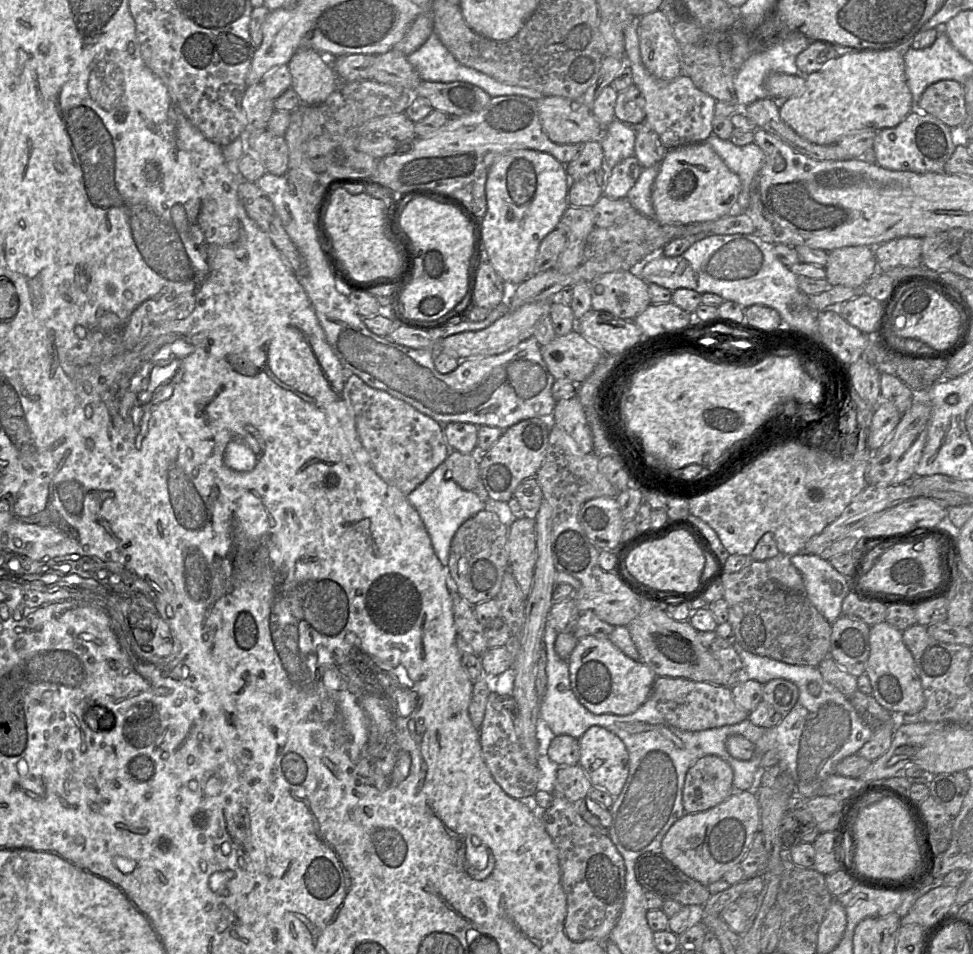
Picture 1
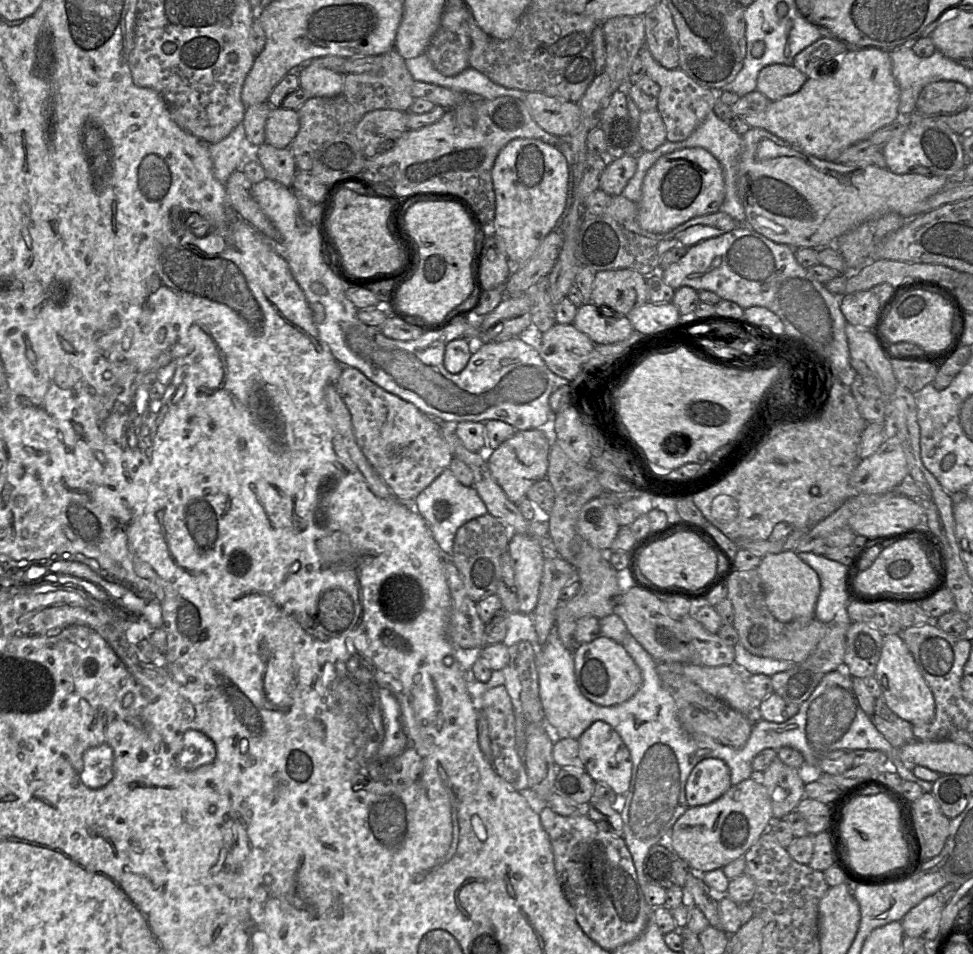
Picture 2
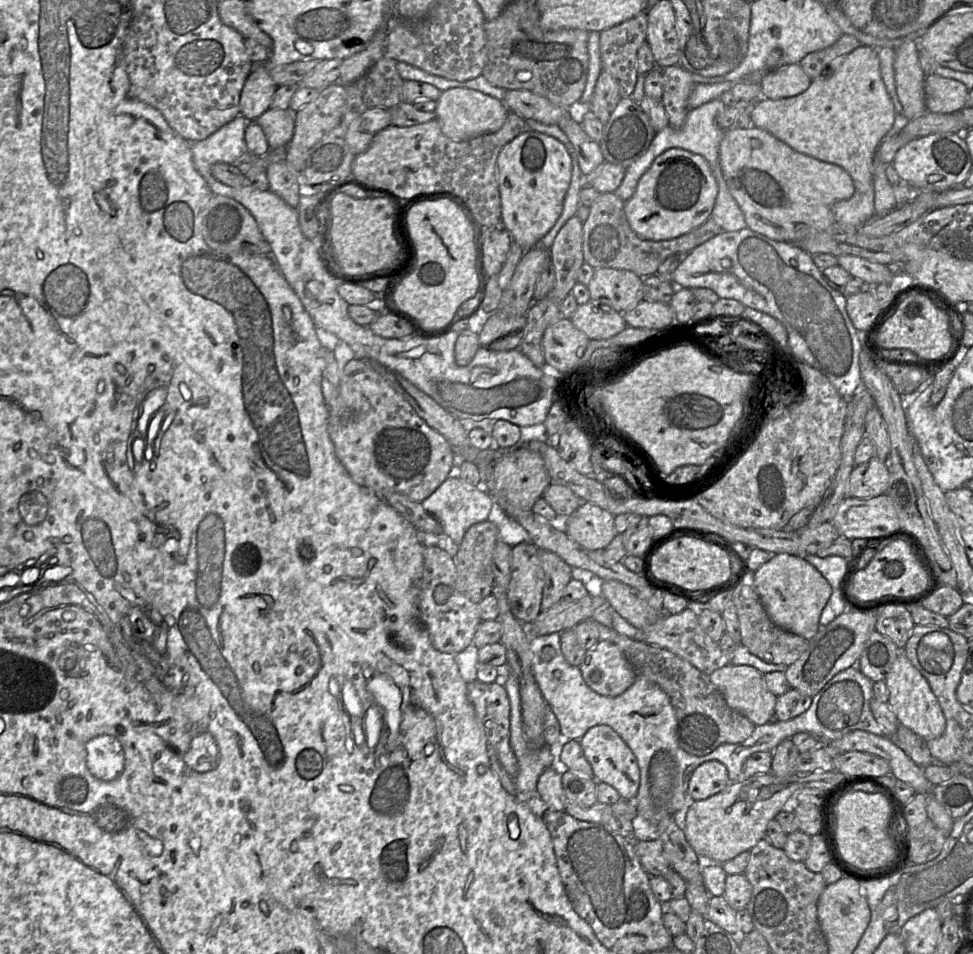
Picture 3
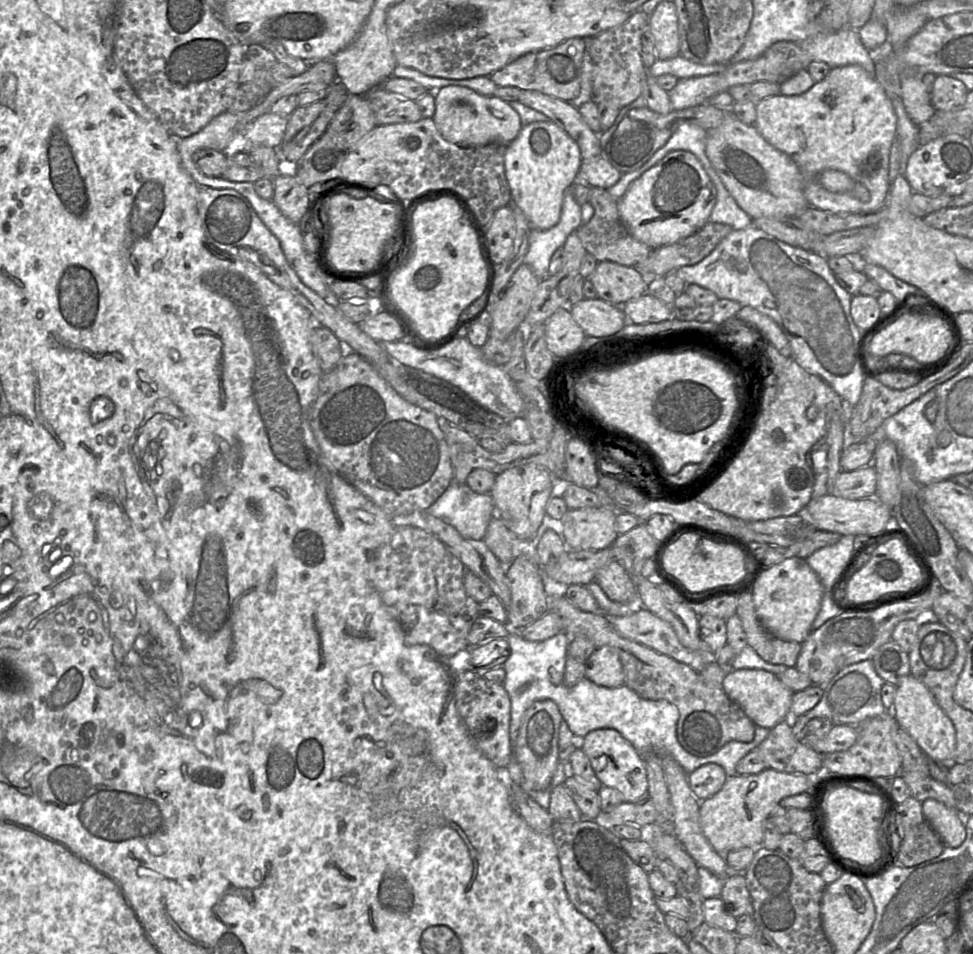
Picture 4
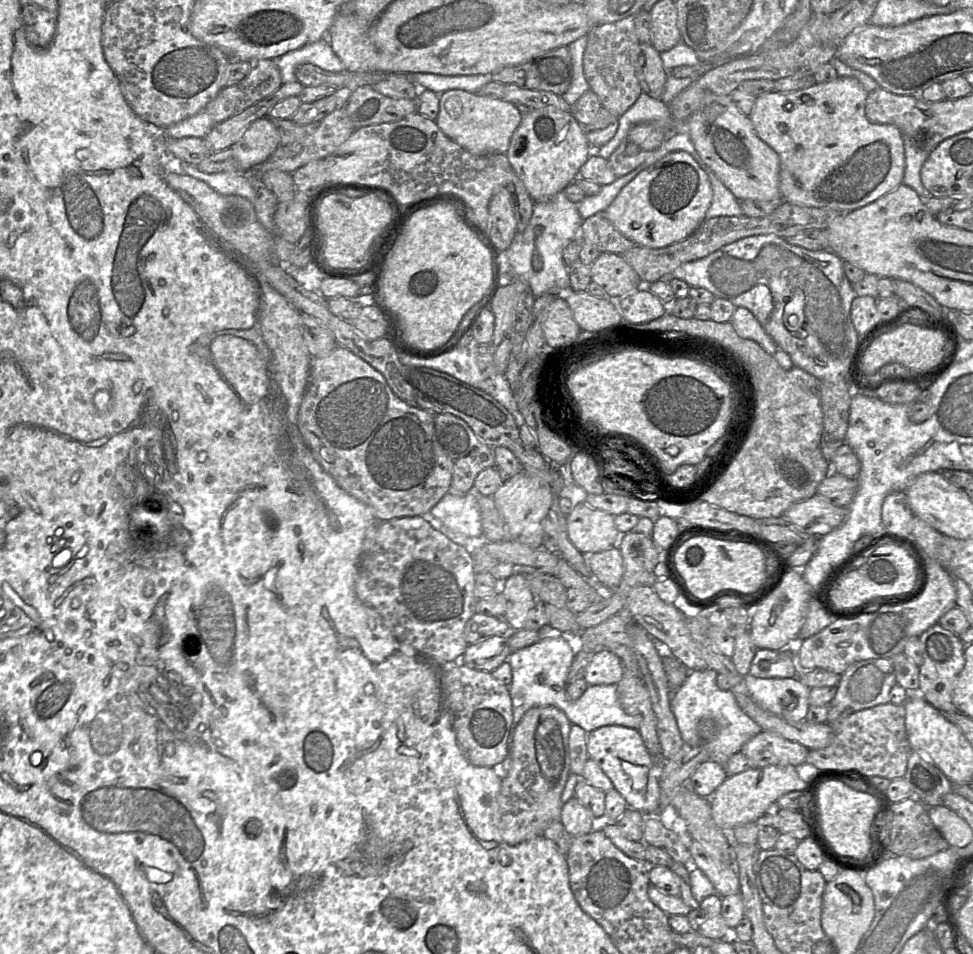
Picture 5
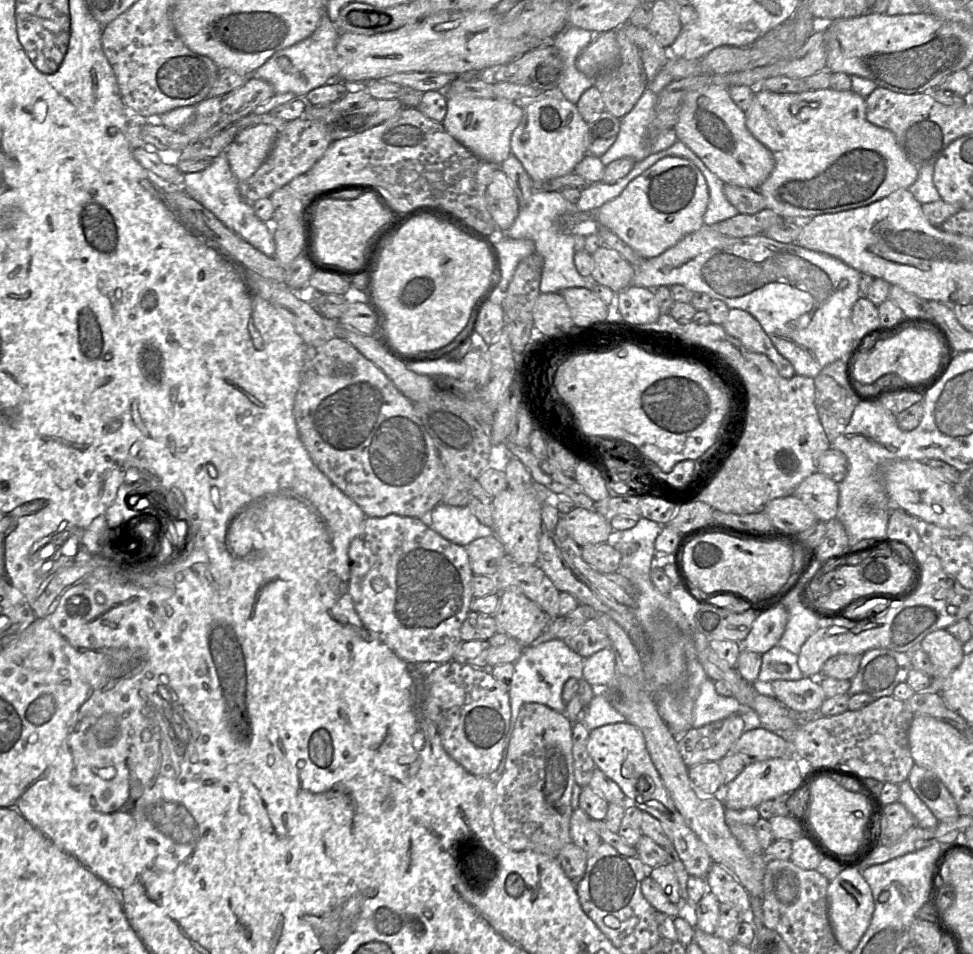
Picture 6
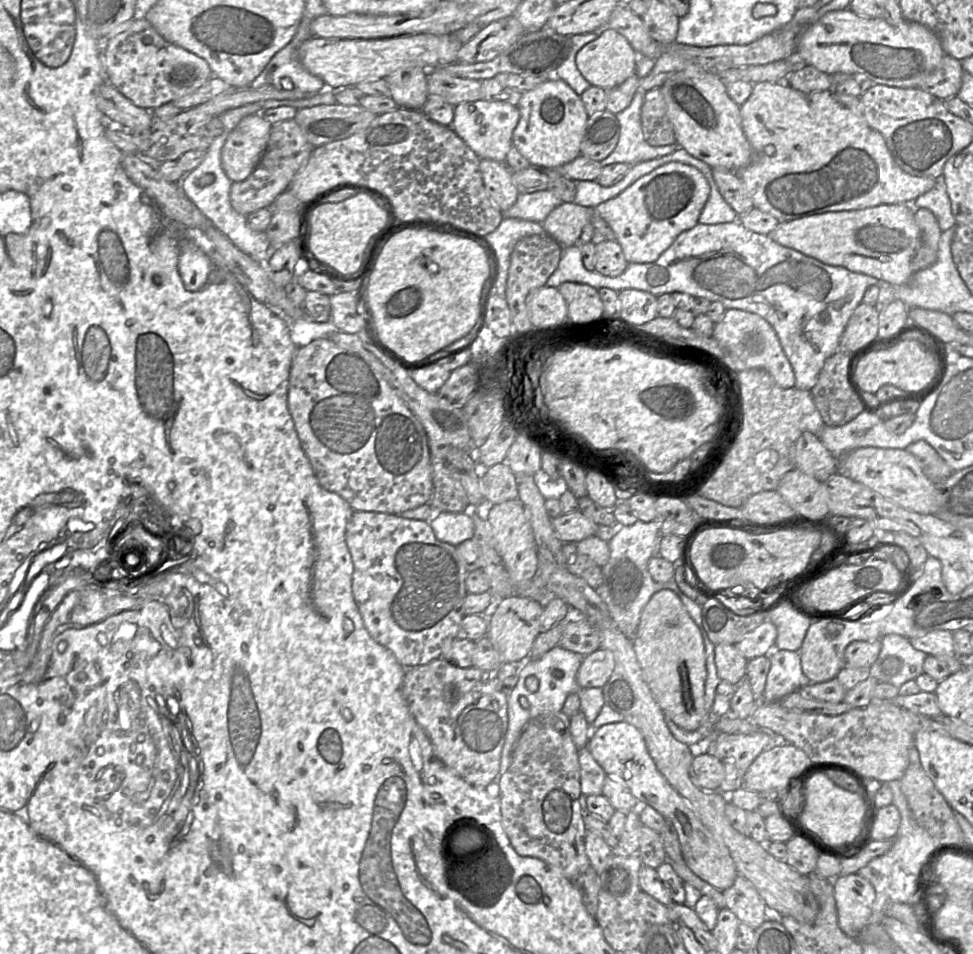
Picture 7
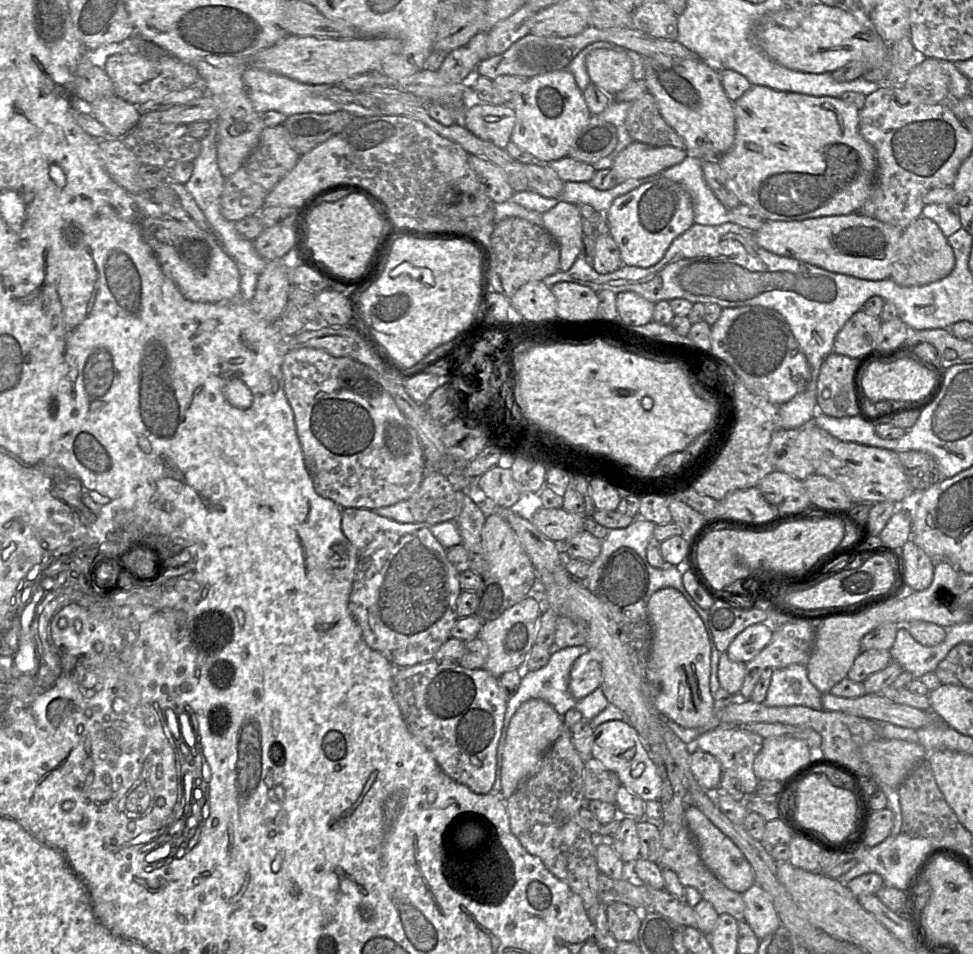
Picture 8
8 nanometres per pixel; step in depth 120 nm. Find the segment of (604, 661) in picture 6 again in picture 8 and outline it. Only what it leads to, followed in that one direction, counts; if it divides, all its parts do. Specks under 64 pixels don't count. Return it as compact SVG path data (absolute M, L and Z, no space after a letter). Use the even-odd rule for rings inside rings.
M592 649L581 655L570 671L569 690L576 699L582 699L601 687L603 682L601 656Z

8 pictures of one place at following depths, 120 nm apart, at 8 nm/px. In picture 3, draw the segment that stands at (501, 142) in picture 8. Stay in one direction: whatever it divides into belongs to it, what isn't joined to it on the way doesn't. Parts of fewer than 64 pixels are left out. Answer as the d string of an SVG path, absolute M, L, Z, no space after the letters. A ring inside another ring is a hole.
M449 88L436 101L436 119L445 136L454 141L464 141L484 134L497 132L509 113L500 100L469 88Z

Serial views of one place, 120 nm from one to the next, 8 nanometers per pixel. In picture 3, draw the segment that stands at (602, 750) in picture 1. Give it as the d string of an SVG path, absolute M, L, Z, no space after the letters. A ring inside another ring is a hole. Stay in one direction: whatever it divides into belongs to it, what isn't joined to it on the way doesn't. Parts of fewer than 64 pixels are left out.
M596 725L579 742L593 770L594 780L612 786L621 799L635 800L640 785L640 770L637 758L623 739L610 726Z

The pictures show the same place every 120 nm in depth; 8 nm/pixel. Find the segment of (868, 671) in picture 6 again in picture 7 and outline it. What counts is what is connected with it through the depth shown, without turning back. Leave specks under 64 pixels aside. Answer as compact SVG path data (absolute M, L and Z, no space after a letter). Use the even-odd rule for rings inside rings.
M889 634L880 640L881 650L869 668L869 677L875 678L878 683L900 688L905 682L915 680L924 673L923 663L928 654L915 649L909 639Z

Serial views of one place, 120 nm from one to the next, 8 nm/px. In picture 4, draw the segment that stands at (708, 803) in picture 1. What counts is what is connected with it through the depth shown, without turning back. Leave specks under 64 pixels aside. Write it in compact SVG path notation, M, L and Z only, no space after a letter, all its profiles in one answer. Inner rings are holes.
M716 763L702 765L688 774L690 788L701 801L720 791L727 779L723 767Z

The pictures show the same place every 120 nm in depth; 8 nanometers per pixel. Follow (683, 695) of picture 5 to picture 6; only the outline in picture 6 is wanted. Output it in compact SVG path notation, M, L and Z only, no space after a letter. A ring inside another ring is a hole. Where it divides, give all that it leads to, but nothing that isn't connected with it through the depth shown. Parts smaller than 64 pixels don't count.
M707 678L701 683L694 704L692 728L699 728L732 714L741 713L743 709L749 708L744 708L733 696L718 694L714 687L714 681Z

